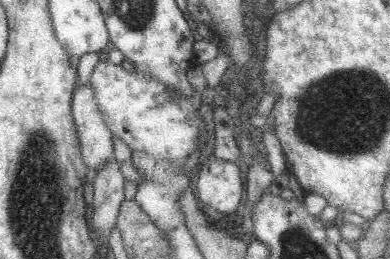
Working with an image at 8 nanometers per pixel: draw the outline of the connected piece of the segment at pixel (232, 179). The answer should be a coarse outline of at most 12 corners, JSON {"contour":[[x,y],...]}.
{"contour":[[212,154],[200,166],[200,205],[235,215],[243,190],[236,163]]}

